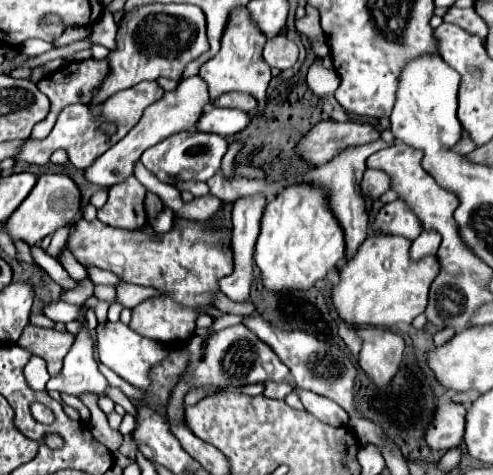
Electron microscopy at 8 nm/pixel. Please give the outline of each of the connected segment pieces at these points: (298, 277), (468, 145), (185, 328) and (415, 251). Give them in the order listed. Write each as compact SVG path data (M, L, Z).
M291 184L267 204L253 254L253 262L261 270L261 282L267 290L309 290L327 272L335 270L343 258L343 230L329 210L323 190L309 184Z
M461 134L459 142L453 146L453 152L457 152L457 154L469 154L473 150L475 150L475 144L473 144L473 140L469 140L467 134Z
M223 202L219 208L219 212L221 212L219 218L211 218L204 222L185 220L185 218L175 216L173 228L167 234L155 234L155 236L149 236L141 230L125 232L119 228L109 228L109 226L101 224L99 220L87 222L81 218L77 222L75 234L69 238L69 248L81 264L99 266L103 270L117 274L123 282L159 290L161 292L159 296L153 296L132 309L129 326L131 326L131 330L139 332L141 336L147 336L147 338L153 338L159 342L183 342L193 334L195 320L201 314L201 310L213 306L215 294L219 292L219 280L223 276L229 276L233 270L231 210L233 210L233 204Z
M421 232L421 236L417 236L413 242L411 242L411 250L409 250L409 256L411 260L419 260L419 258L425 258L425 256L435 256L437 254L437 248L439 248L439 242L441 242L441 236L437 232Z

